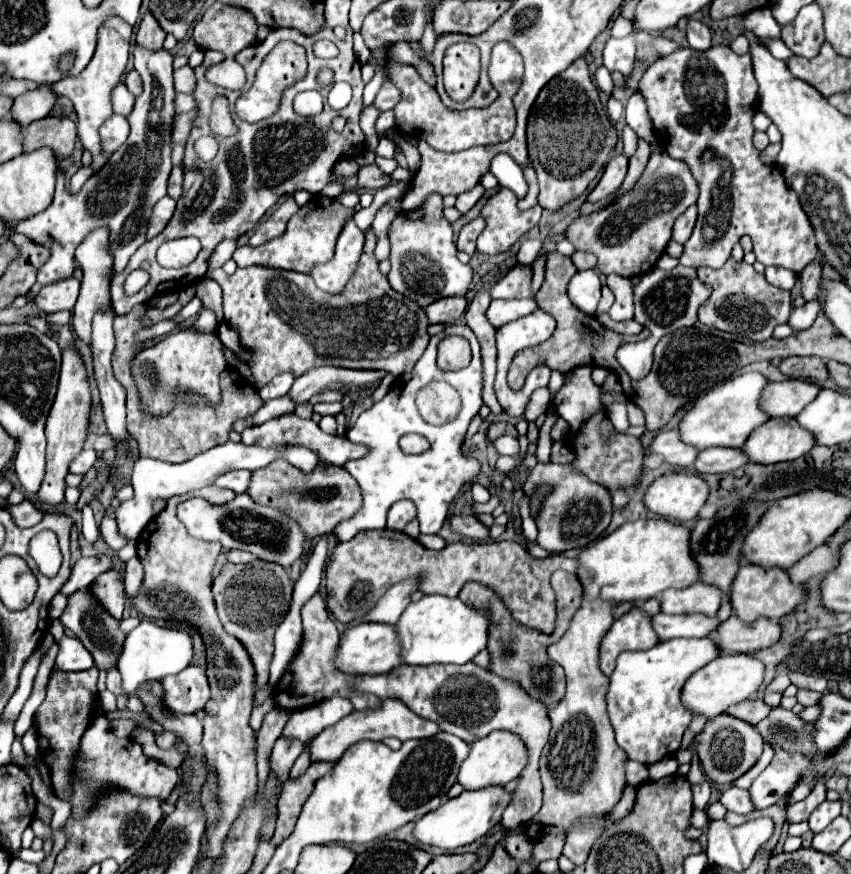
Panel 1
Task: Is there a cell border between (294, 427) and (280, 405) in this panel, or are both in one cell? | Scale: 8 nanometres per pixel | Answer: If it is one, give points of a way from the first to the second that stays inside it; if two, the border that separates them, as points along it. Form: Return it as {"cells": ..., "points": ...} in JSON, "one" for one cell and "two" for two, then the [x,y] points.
{"cells":"two","points":[[240,433],[242,433],[246,428],[261,425],[271,420],[272,418],[277,418],[278,416],[287,413],[292,413],[294,411]]}

